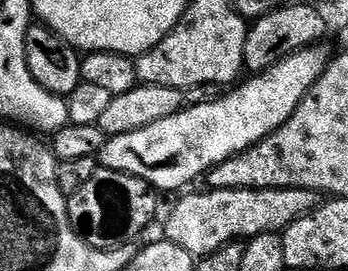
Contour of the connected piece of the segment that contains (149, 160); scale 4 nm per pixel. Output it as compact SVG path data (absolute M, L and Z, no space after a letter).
M317 44L306 46L271 68L249 76L242 86L229 88L234 90L227 91L222 98L210 97L198 106L186 105L178 114L163 116L163 120L155 120L147 128L109 138L100 152L100 165L106 170L139 176L158 192L184 191L189 188L184 186L191 185L196 178L204 179L223 160L262 142L293 115L331 61L321 48Z

